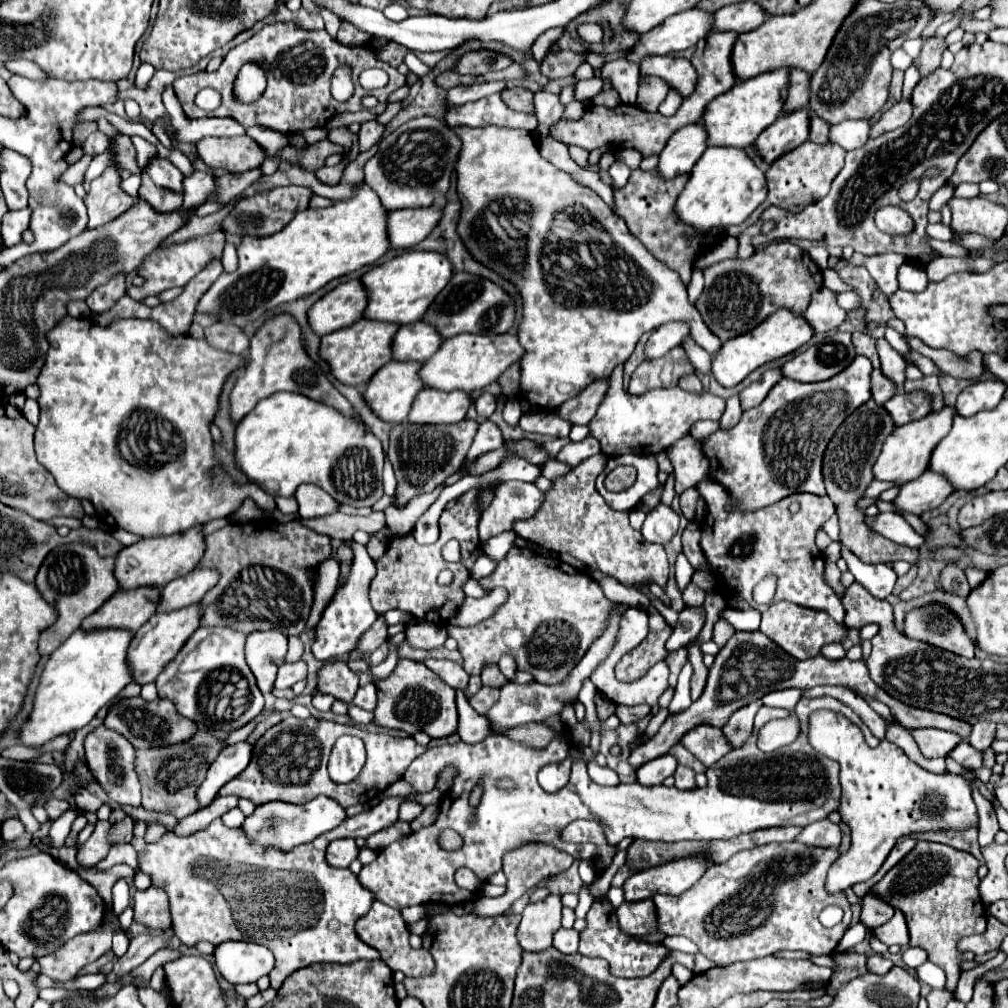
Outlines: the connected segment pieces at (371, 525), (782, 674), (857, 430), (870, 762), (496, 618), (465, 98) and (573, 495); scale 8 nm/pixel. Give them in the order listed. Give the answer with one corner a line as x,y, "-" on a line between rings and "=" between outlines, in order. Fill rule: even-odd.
331,513
331,515
323,515
323,517
315,517
305,521
303,525
309,525
309,529
329,535
333,539
341,539
347,541
353,537
355,531
365,531
365,533
377,533
377,529
385,527
385,515
379,513
371,513
369,517
355,517
355,515
343,515
343,513
=
745,631
743,635
731,637
727,641
725,647
719,649
719,653
715,655
715,661
709,669
709,679
707,679
707,687
703,691
703,695
691,703
689,709
679,711
675,715
669,715
665,719
665,723
659,727
657,735
647,741
643,747
637,747
631,757
629,763
633,767
641,767
643,763
661,757
665,753
669,753
669,749
681,741
681,737
685,733
689,733
693,727
701,725
701,723
709,723
715,727
723,727
727,723
727,719
739,709
749,705
755,699
761,699
763,695
767,695
769,691
775,689
789,689
789,687
797,687
797,689
809,689
815,685
843,685
849,687
861,695
871,695
879,701
883,701
889,709
891,715
897,723
901,723
903,727
937,727
937,729
945,729
945,731
953,731
957,735
961,735
961,739
967,739
971,735
971,725
965,721
957,721
955,717
943,715
943,713
933,713
933,711
925,711
925,709
917,709
911,705
905,705
893,697
889,697
879,685
875,685
869,677
867,665
863,661
849,661
849,659
841,659
841,661
829,661
823,655
799,661
795,657
791,657
789,653
785,653
775,641
771,641
767,635
763,635
761,631
=
867,401
857,411
853,411
845,419
845,423
837,429
835,437
829,443
829,449
825,451
825,459
823,459
823,477
825,477
827,495
835,503
837,514
834,513
823,524
822,529
833,541
841,541
863,563
893,563
899,559
903,559
907,563
917,563
917,559
919,559
919,549
897,545
885,537
879,537
879,533
875,533
865,523
863,509
857,507
859,499
863,499
865,489
873,481
873,463
877,461
881,447
883,447
885,439
893,433
893,429
895,429
895,423
893,423
891,415
887,413
887,409
883,405
877,405
875,401
-
839,525
841,525
841,539
839,539
=
819,709
815,713
809,715
809,731
807,731
807,739
809,745
829,757
835,759
841,765
841,773
839,773
839,781
841,781
841,805
839,805
839,815
841,821
849,825
851,829
851,849
841,855
835,865
831,865
829,875
827,875
827,889
831,893
837,893
837,889
847,889
855,883
863,883
867,879
871,879
879,867
883,865
883,861
887,859
889,851
893,849
895,841
907,835
915,835
915,833
927,833
927,831
943,831
943,829
951,829
951,831
965,831
971,827
979,825
979,817
977,817
977,807
971,799
971,785
965,777
957,775
957,773
931,773
925,771
923,767
919,767
917,763
913,763
903,749
899,749
897,745
889,743
889,741
881,741
879,747
869,747
863,739
863,733
857,725
853,725
843,713
835,713
835,711
827,711
827,709
=
513,547
491,575
479,579
479,585
485,591
503,587
509,597
491,617
475,627
447,627
447,633
459,643
463,669
469,675
481,675
483,665
497,663
503,653
511,653
517,659
517,669
529,671
535,681
561,685
591,643
603,633
611,611
615,607
621,613
627,609
623,603
609,601
587,571
531,549
=
487,81
487,83
475,83
475,85
459,85
459,87
449,89
447,103
449,105
463,105
463,103
469,103
469,101
483,99
483,97
487,97
491,93
503,91
505,87
507,87
505,81
=
599,453
573,467
573,471
565,477
559,477
563,485
553,481
553,489
545,493
547,499
545,505
539,509
537,517
531,517
529,521
519,521
515,525
515,533
543,549
573,553
577,559
585,561
589,569
607,571
609,577
617,579
627,587
649,581
665,587
669,579
669,563
663,545
645,541
641,531
635,531
629,525
629,513
619,513
611,509
595,489
595,479
605,469
605,465
607,459

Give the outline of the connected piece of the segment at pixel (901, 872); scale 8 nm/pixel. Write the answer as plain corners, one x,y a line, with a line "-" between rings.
919,841
907,857
871,889
889,901
889,905
905,913
911,933
909,945
925,949
929,961
945,971
945,989
951,993
959,981
959,963
967,959
967,953
957,951
957,941
967,935
981,935
987,929
987,917
979,897
979,865
981,863
971,853
941,843

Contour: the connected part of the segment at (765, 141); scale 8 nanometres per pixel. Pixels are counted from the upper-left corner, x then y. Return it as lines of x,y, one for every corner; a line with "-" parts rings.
803,107
791,113
783,113
757,141
753,143
757,153
767,161
775,161
783,153
793,151
795,147
803,145
809,139
809,119
811,109

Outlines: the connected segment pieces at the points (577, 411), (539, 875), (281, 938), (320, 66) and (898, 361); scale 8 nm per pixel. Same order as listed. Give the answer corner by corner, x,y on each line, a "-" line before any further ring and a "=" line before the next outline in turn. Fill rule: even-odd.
609,377
599,379
599,381
593,381
593,385
589,385
587,389
583,389
577,397
565,401
565,405
561,405
561,407
557,409
557,413
559,413
563,419
571,421
573,425
575,425
575,423
587,425
587,423
593,419
597,407
601,405
607,389
609,389
=
523,843
523,845
519,845
517,849
503,855
503,873
507,875
507,892
500,897
481,897
474,902
473,913
480,917
494,917
503,914
531,887
539,885
543,879
547,879
551,875
563,873
572,865
573,861
574,858
571,855
555,849
549,843
529,843
529,845
=
439,789
421,793
419,797
385,797
379,805
345,819
337,829
323,833
309,845
297,845
291,851
279,851
273,847
261,847
253,845
245,831
241,829
227,829
219,819
213,821
209,827
195,831
187,837
177,837
173,831
167,831
159,841
145,843
143,839
133,839
131,845
137,851
139,869
147,875
151,875
153,885
165,889
169,895
169,909
173,919
173,929
179,941
187,947
195,947
199,941
209,941
213,945
219,945
223,941
253,941
269,947
275,955
275,969
269,973
271,987
279,989
283,981
295,973
297,969
303,969
313,963
355,963
355,961
379,960
380,954
376,949
365,945
363,941
353,933
355,921
363,917
371,905
375,903
375,893
363,887
357,881
357,875
345,869
335,869
327,863
325,851
327,845
333,839
341,837
369,837
397,821
397,813
401,803
405,801
419,801
423,807
427,805
439,805
443,793
=
273,21
273,23
265,25
261,31
257,31
245,43
233,47
227,53
227,57
223,59
219,71
215,71
215,73
199,71
199,73
193,73
193,75
181,75
181,77
175,79
173,89
175,89
175,95
177,95
185,115
191,117
191,119
199,119
199,117
231,117
237,123
241,123
243,127
261,125
261,127
275,129
275,131
281,131
285,135
291,135
291,133
301,131
301,129
325,127
327,121
333,115
361,111
363,109
361,107
361,97
367,95
367,91
357,83
357,79
359,79
359,73
369,69
369,67
381,67
389,75
387,87
375,91
375,97
379,101
379,105
375,107
375,113
383,113
385,107
387,107
387,95
393,93
395,89
403,87
405,77
397,69
393,69
389,63
381,61
373,47
365,47
365,45
363,47
347,47
347,45
341,45
337,39
333,39
325,29
307,31
307,29
301,29
295,21
287,21
287,23
-
247,61
257,61
263,67
265,75
267,75
267,89
253,103
243,103
243,101
235,99
235,95
233,95
233,81
235,81
241,65
247,63
-
341,61
353,65
355,95
347,103
335,101
331,91
329,91
331,75
341,65
-
205,87
213,87
213,89
217,89
221,93
223,103
221,103
219,109
203,111
203,109
199,109
195,105
195,95
=
885,337
877,339
877,351
881,357
881,371
895,381
895,385
901,389
901,381
905,381
905,359
903,355
899,355

